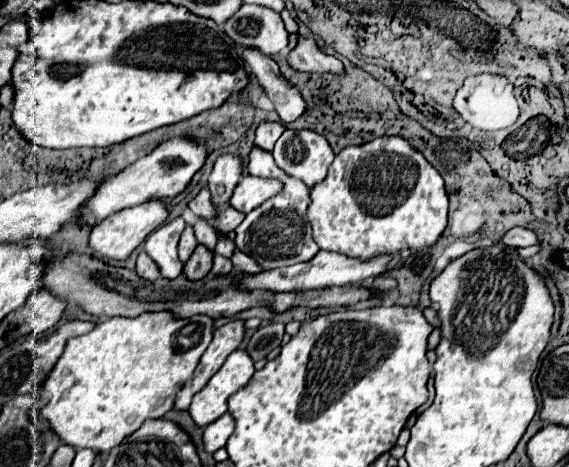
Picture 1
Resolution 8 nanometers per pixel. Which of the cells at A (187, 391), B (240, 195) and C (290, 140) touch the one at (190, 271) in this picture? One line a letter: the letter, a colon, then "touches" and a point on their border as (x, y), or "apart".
A: apart
B: apart
C: apart

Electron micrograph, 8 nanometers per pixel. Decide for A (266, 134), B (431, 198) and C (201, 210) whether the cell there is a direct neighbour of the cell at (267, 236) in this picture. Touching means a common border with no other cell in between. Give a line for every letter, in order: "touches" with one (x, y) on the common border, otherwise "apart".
A: touches (261, 149)
B: touches (308, 222)
C: apart

